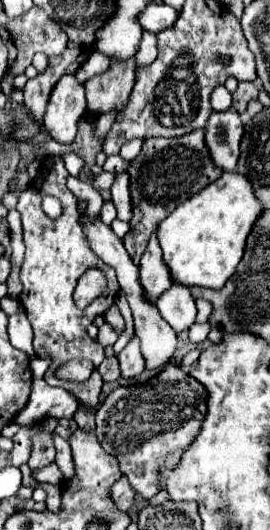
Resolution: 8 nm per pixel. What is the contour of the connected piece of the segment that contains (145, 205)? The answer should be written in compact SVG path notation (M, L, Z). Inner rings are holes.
M204 129L186 133L182 137L174 137L174 139L156 137L156 139L144 141L142 153L132 161L132 167L130 167L134 229L130 223L128 235L122 239L126 251L130 253L130 257L136 265L146 249L150 235L158 229L160 221L164 221L176 205L184 203L194 193L202 191L206 185L216 181L220 175L222 175L222 169L214 165L210 153L208 153L208 147L204 143Z

